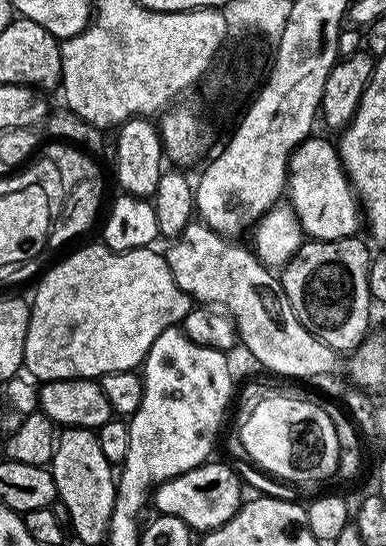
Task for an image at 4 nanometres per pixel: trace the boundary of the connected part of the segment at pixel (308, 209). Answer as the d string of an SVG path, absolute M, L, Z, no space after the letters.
M318 134L310 135L289 155L287 203L301 223L302 233L315 240L342 240L357 236L363 228L363 209L349 176L341 165L338 149Z

